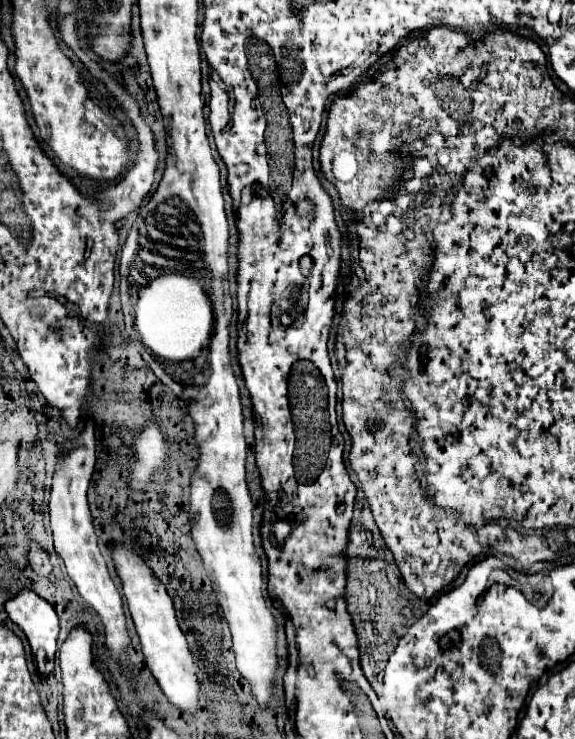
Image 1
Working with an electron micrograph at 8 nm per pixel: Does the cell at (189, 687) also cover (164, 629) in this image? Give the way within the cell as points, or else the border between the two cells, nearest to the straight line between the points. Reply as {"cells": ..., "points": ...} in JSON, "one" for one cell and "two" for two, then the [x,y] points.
{"cells":"one","points":[[170,660]]}

